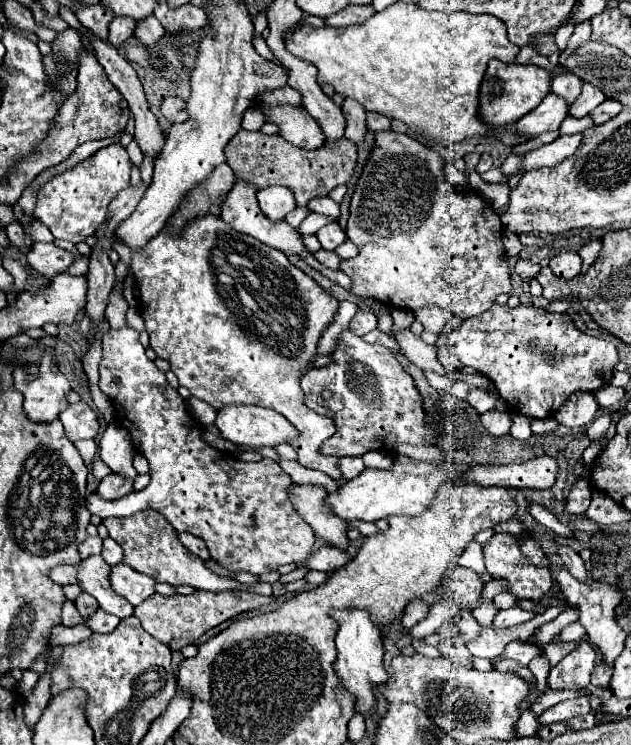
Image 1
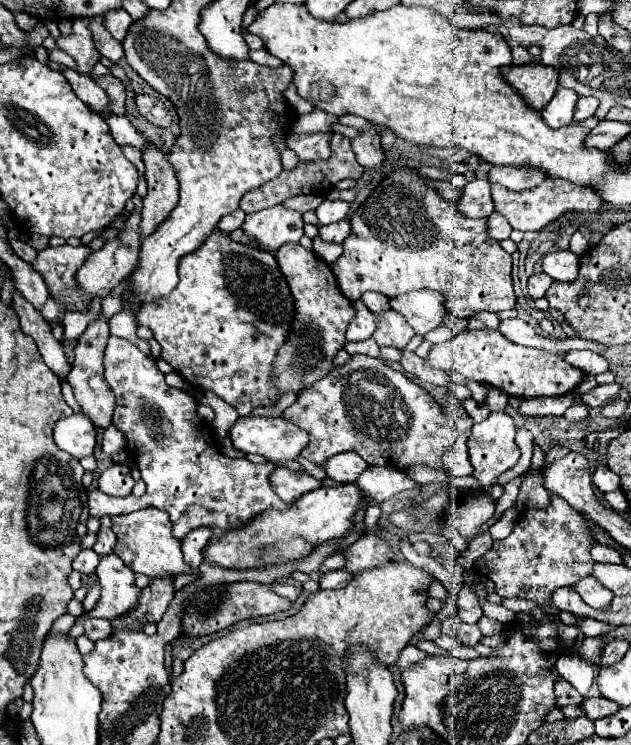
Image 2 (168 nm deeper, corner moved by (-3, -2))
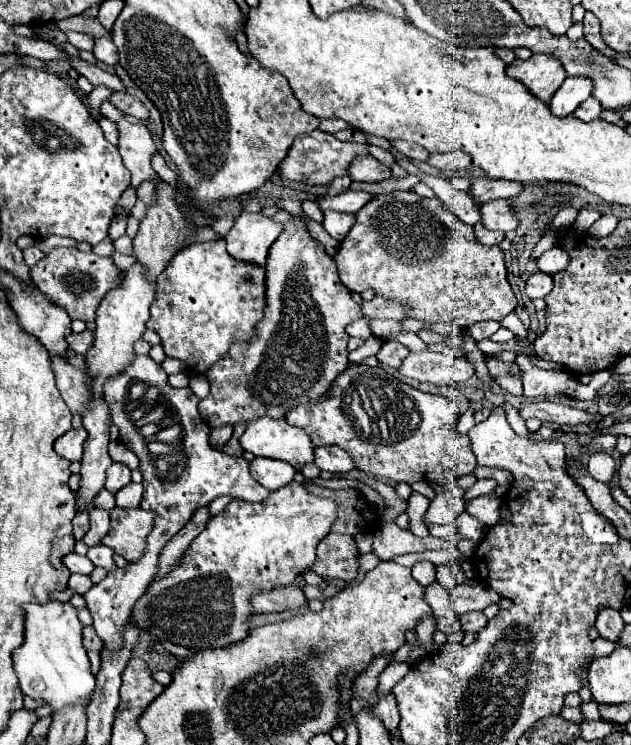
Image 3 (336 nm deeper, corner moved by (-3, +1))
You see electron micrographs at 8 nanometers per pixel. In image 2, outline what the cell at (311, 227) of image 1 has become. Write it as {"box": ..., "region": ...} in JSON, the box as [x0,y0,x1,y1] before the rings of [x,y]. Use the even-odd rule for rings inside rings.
{"box":[316,199,350,225],"region":[[[324,199],[318,207],[316,207],[316,215],[320,219],[320,225],[330,225],[330,223],[336,223],[336,221],[342,221],[348,217],[348,211],[350,211],[350,203],[348,201],[328,201]]]}

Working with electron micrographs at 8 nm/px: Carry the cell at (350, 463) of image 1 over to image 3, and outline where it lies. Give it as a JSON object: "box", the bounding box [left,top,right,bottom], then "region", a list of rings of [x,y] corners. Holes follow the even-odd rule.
{"box":[314,446,356,474],"region":[[[320,446],[314,450],[314,464],[320,470],[332,472],[332,474],[346,474],[350,470],[356,468],[354,460],[350,460],[348,452],[344,452],[342,448],[336,446]]]}

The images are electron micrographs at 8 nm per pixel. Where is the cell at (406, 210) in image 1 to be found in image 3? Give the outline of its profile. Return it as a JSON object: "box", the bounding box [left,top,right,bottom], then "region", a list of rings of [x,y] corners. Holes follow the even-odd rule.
{"box":[334,190,516,326],"region":[[[398,190],[380,194],[356,214],[356,224],[342,240],[334,262],[340,282],[350,292],[374,290],[378,296],[408,304],[410,316],[426,322],[450,322],[454,326],[472,326],[480,320],[502,320],[516,308],[516,296],[506,280],[504,252],[500,246],[484,246],[474,236],[474,226],[456,218],[440,198],[422,198],[416,192]]]}

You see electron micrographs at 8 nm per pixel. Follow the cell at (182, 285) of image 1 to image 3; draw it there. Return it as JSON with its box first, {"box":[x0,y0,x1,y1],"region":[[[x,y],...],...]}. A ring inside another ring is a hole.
{"box":[148,240,266,374],"region":[[[226,240],[198,242],[182,248],[158,276],[156,302],[150,308],[148,328],[158,332],[166,356],[182,360],[192,374],[204,374],[212,364],[228,354],[234,342],[246,342],[256,336],[256,324],[266,310],[266,270],[250,262],[234,260],[226,250]]]}

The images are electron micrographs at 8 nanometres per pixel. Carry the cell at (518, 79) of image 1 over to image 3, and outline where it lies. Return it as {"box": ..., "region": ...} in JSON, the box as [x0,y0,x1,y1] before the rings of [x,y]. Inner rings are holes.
{"box":[506,54,566,102],"region":[[[534,54],[528,60],[516,58],[508,68],[506,74],[514,80],[520,80],[538,100],[550,102],[554,92],[562,86],[566,72],[554,56],[548,54]]]}

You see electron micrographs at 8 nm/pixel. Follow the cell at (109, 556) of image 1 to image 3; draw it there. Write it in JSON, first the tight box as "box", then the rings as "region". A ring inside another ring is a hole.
{"box":[82,508,110,546],"region":[[[92,508],[92,512],[90,512],[90,530],[86,532],[86,536],[82,540],[88,546],[96,546],[98,542],[102,544],[102,538],[106,536],[108,530],[110,530],[110,514],[106,510]]]}

